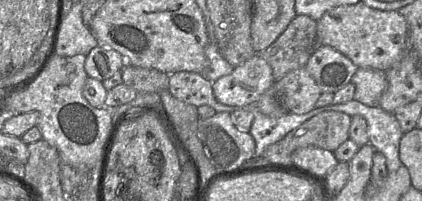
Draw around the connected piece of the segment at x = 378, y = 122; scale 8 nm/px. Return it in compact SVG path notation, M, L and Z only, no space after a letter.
M356 99L343 104L326 106L344 112L350 117L360 115L367 121L369 143L381 152L387 162L388 172L397 171L404 165L399 158L400 140L403 135L399 121L393 113L382 108L364 105Z

